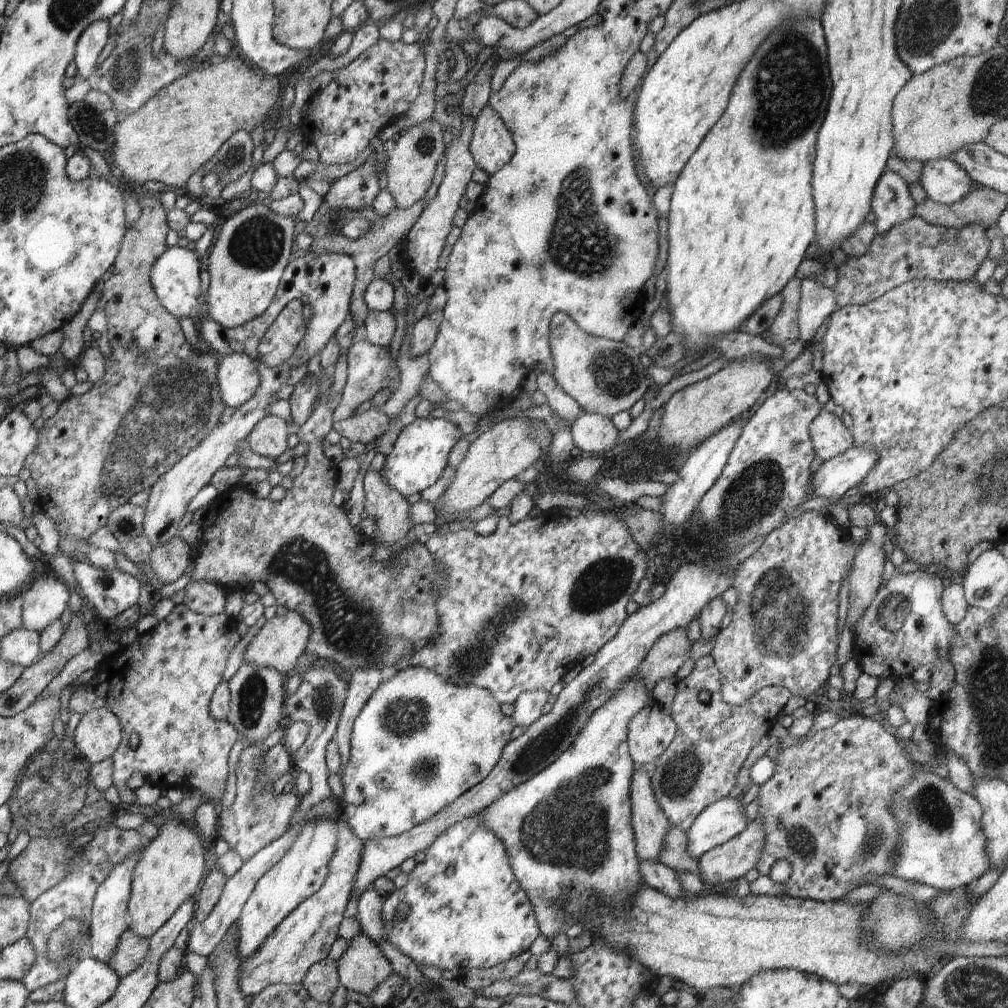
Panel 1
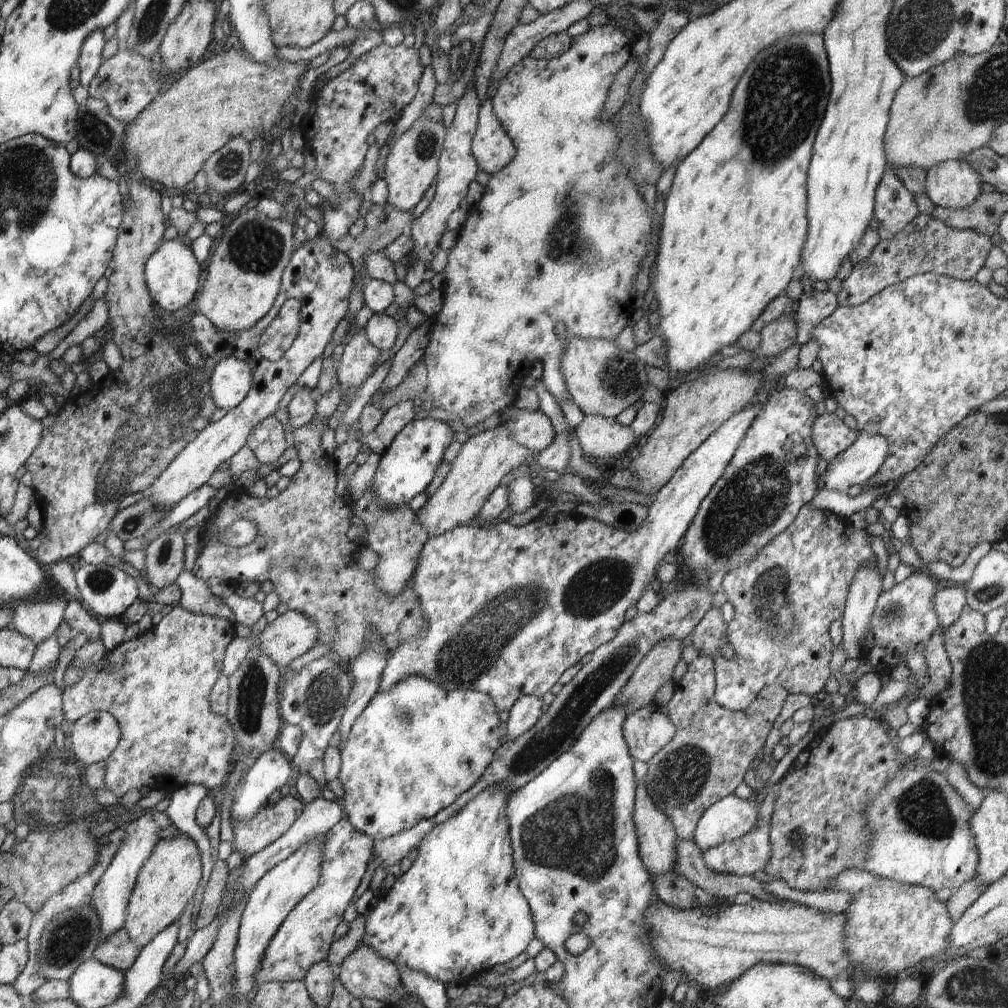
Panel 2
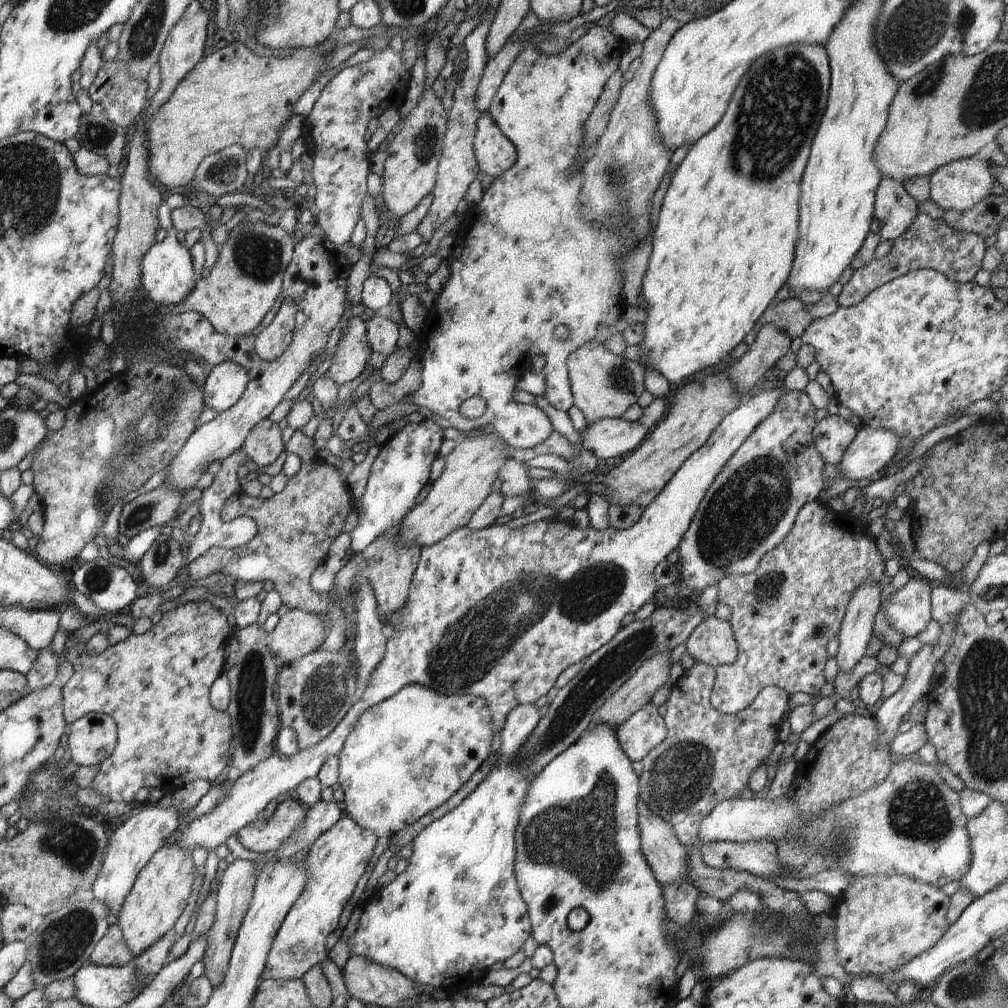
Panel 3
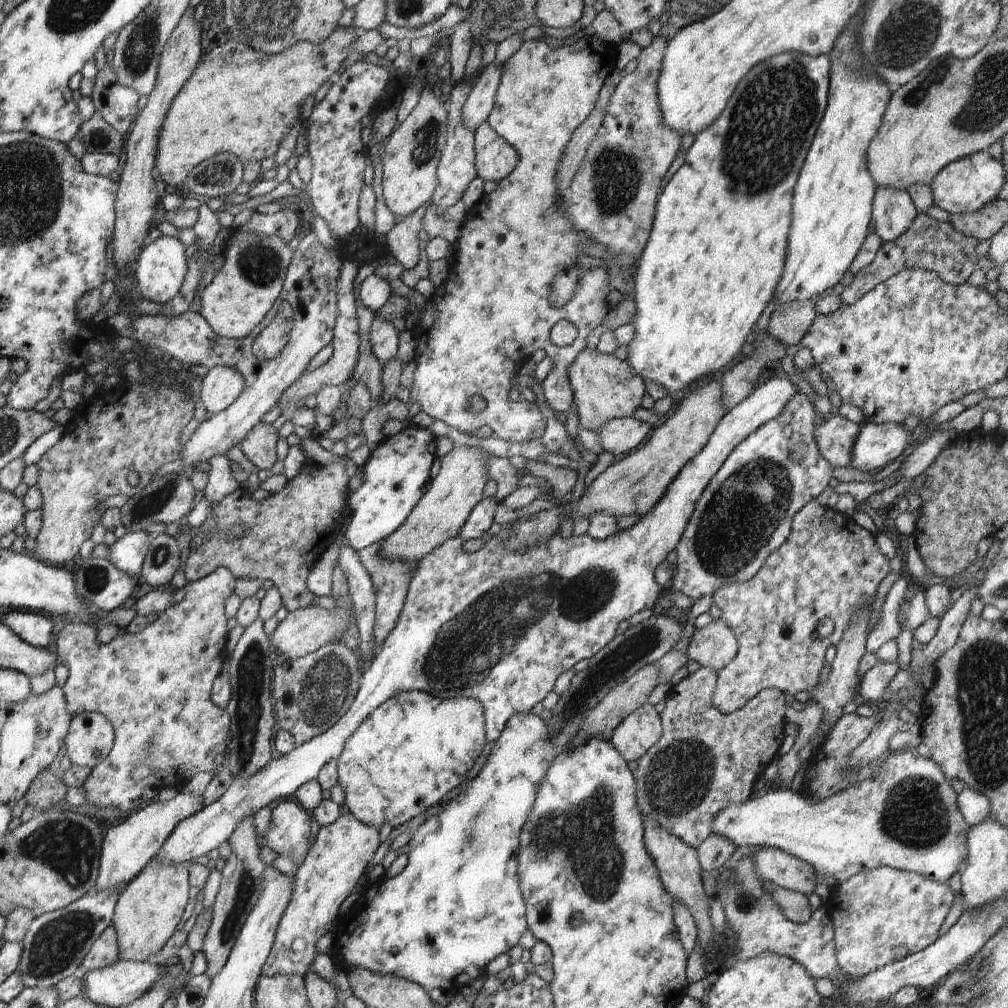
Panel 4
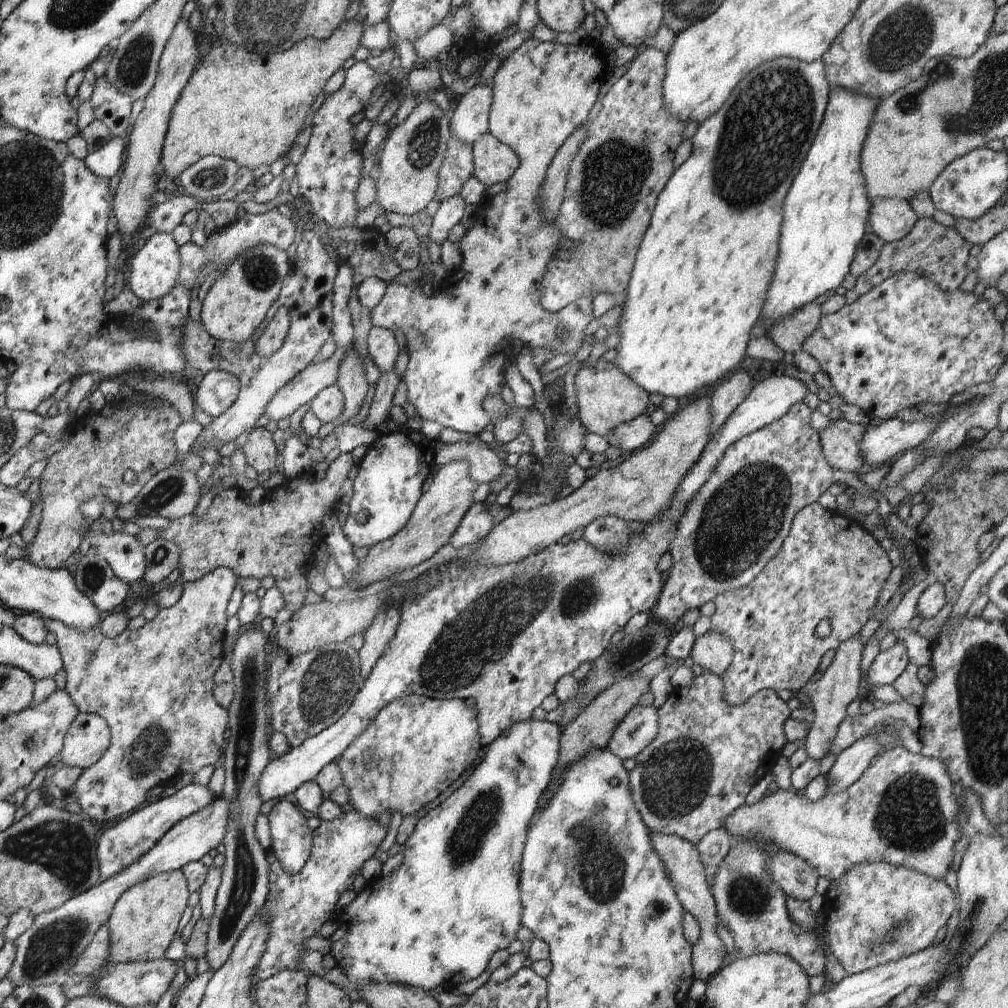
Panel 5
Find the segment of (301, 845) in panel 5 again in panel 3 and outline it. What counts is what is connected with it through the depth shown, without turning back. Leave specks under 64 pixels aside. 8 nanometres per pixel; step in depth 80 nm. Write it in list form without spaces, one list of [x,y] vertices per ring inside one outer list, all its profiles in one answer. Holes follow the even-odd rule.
[[[289,799],[278,804],[274,814],[264,820],[258,818],[236,832],[240,844],[252,852],[274,852],[306,818],[306,808]]]

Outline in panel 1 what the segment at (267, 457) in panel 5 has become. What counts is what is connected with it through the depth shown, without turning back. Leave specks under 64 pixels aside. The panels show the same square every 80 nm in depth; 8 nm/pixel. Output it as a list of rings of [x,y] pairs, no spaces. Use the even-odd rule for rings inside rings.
[[[266,416],[247,437],[246,444],[258,456],[278,459],[286,450],[288,430],[284,419]]]

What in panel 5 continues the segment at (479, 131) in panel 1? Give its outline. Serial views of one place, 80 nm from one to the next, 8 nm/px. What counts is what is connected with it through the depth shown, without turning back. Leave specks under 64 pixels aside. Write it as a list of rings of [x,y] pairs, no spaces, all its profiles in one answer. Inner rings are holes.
[[[486,131],[473,142],[473,176],[486,187],[506,182],[518,168],[518,155]]]

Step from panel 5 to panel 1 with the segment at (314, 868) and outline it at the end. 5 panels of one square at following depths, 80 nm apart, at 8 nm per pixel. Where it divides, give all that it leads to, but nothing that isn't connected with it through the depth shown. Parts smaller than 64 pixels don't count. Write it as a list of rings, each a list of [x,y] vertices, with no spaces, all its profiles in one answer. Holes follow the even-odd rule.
[[[343,818],[338,821],[338,838],[334,846],[334,854],[328,862],[328,876],[320,890],[306,898],[291,914],[264,940],[258,952],[241,960],[238,976],[242,995],[248,999],[259,994],[270,984],[299,984],[303,983],[308,970],[328,958],[331,946],[339,936],[338,929],[344,920],[344,911],[352,896],[354,880],[360,868],[360,856],[364,840],[358,838],[354,830]]]

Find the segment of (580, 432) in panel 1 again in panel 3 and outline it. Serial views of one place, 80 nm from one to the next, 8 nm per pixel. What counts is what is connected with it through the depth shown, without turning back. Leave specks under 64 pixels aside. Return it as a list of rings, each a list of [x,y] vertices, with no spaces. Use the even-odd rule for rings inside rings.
[[[604,418],[587,424],[581,436],[582,444],[598,460],[623,458],[632,453],[642,442],[648,430],[638,422],[624,418]]]

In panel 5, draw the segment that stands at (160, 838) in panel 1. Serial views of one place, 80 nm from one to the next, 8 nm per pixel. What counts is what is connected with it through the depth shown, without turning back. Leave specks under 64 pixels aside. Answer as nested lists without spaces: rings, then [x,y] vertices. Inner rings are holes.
[[[181,869],[153,874],[134,883],[113,906],[106,926],[110,931],[109,960],[102,968],[129,962],[161,959],[172,942],[178,922],[186,910],[190,890]]]

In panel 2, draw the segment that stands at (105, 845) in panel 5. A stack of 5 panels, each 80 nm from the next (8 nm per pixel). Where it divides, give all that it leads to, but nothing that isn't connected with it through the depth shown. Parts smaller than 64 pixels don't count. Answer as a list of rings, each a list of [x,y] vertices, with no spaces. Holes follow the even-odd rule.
[[[151,810],[146,812],[140,818],[137,818],[129,824],[124,824],[121,829],[124,830],[124,842],[118,848],[118,852],[114,854],[114,858],[110,860],[108,868],[104,870],[102,878],[95,884],[92,894],[92,906],[94,912],[98,914],[98,921],[100,922],[100,936],[101,940],[106,940],[110,934],[114,934],[116,930],[124,928],[126,921],[126,908],[128,907],[128,900],[132,895],[138,872],[142,870],[144,862],[148,861],[154,846],[160,842],[160,832],[172,825],[170,818],[165,812],[157,812]]]

